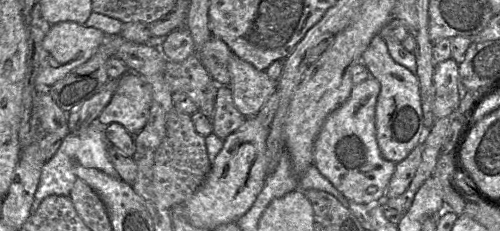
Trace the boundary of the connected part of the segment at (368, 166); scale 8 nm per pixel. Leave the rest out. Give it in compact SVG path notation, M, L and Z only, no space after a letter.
M373 77L353 85L349 98L325 119L314 143L313 164L349 201L358 204L380 203L386 206L385 191L395 171L396 163L386 160L379 150L375 131L375 105L380 83Z

